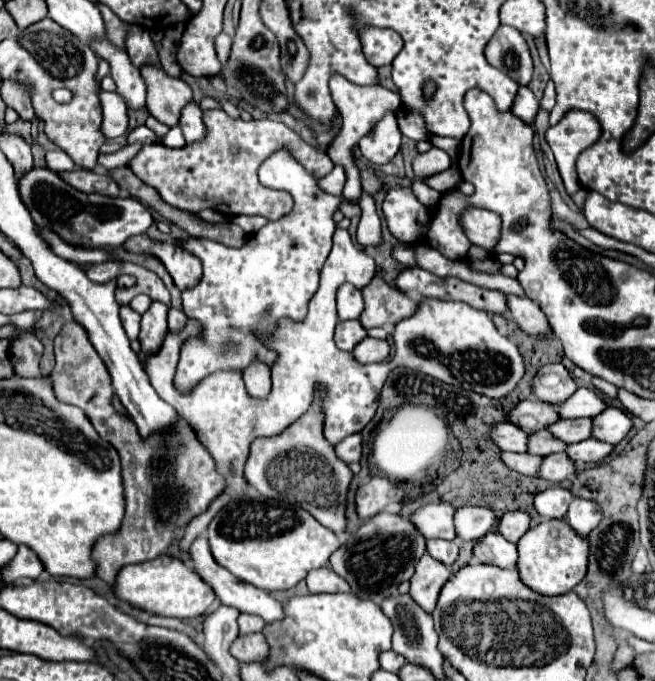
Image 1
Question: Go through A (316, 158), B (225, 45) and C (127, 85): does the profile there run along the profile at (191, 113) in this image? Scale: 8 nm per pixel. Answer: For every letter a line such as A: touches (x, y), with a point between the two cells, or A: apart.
A: touches (205, 131)
B: apart
C: apart

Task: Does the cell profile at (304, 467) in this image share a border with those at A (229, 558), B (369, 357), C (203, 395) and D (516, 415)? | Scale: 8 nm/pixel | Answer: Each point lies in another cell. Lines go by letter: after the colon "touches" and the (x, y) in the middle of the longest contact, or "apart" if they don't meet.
A: touches (302, 509)
B: apart
C: touches (283, 431)
D: apart

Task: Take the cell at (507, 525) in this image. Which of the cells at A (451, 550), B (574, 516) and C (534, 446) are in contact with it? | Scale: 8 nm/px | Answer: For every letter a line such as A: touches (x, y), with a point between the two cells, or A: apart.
A: apart
B: apart
C: apart

